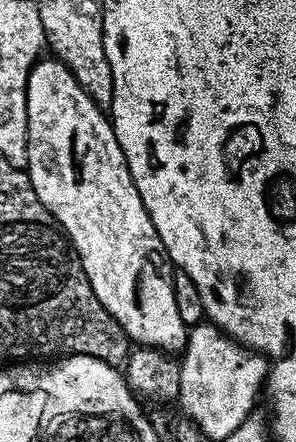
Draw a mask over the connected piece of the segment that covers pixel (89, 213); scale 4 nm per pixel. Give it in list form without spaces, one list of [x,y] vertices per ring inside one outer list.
[[[54,57],[40,58],[39,62],[31,68],[30,79],[27,82],[27,166],[25,170],[27,176],[31,178],[31,184],[37,193],[37,197],[41,197],[45,209],[51,211],[51,215],[57,220],[60,227],[67,232],[67,237],[71,240],[71,246],[79,255],[81,265],[93,285],[93,293],[97,293],[97,301],[101,301],[101,305],[105,305],[107,312],[119,322],[121,329],[127,334],[127,338],[131,340],[132,344],[158,347],[159,350],[168,353],[182,352],[187,346],[189,328],[185,325],[185,321],[181,321],[181,313],[177,313],[177,300],[173,298],[173,264],[171,258],[168,257],[165,245],[141,201],[141,193],[137,193],[137,185],[129,173],[127,159],[123,156],[123,150],[115,136],[115,130],[111,127],[110,118],[105,114],[104,108],[93,102],[85,93],[85,89],[81,89],[77,77],[73,77],[71,70]]]

